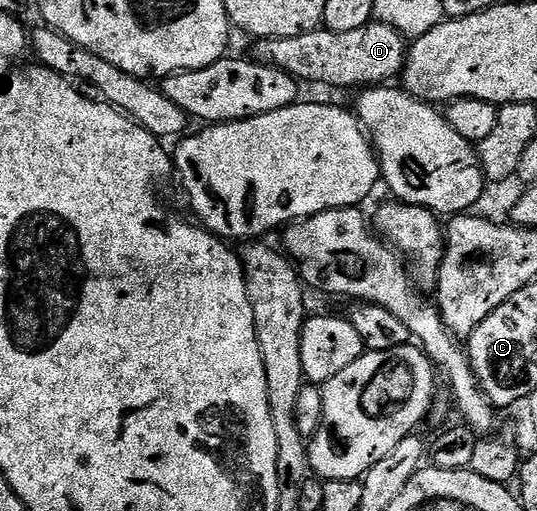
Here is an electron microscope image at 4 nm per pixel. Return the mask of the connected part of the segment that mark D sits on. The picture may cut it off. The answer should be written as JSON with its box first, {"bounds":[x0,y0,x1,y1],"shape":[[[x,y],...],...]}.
{"bounds":[252,20,407,90],"shape":[[[372,20],[368,25],[359,27],[359,31],[331,31],[324,27],[318,27],[290,37],[263,37],[252,42],[252,56],[262,65],[271,65],[275,69],[282,69],[296,77],[298,82],[310,81],[313,85],[334,85],[337,89],[364,90],[366,87],[381,87],[392,77],[400,78],[405,67],[407,56],[407,39],[393,27],[387,27]]]}

